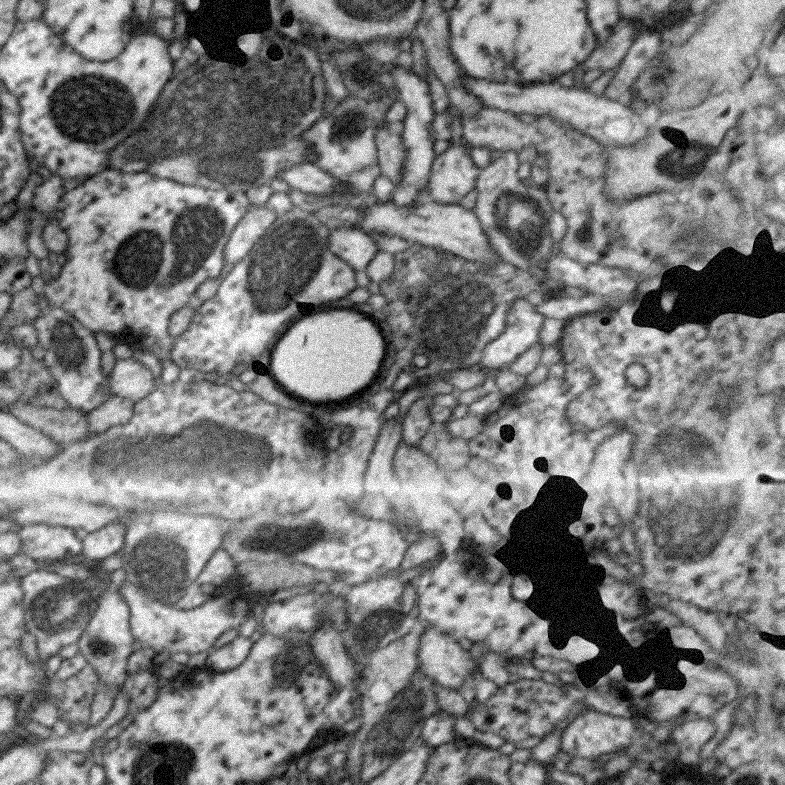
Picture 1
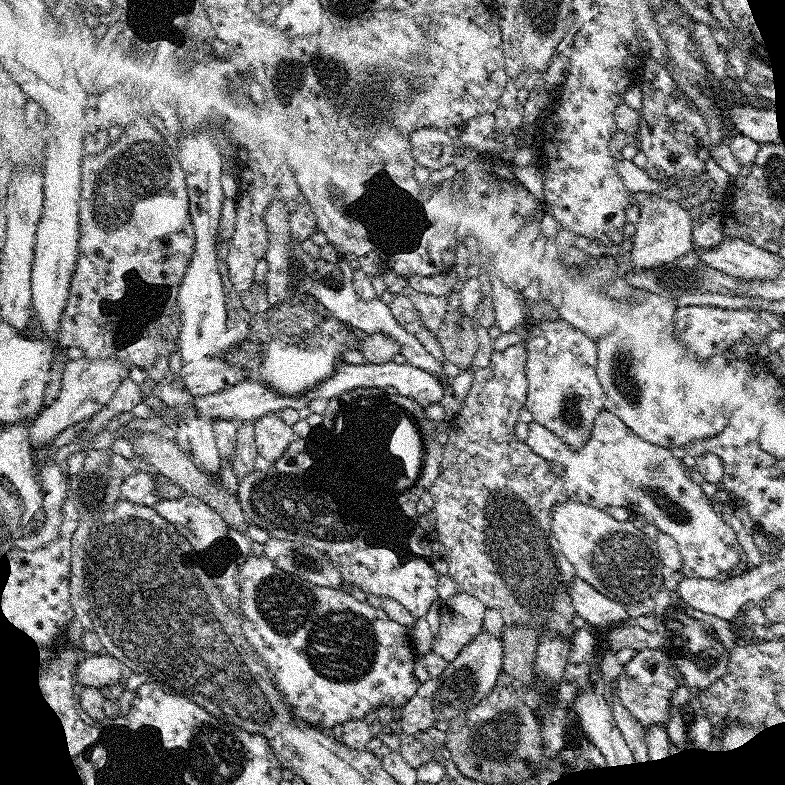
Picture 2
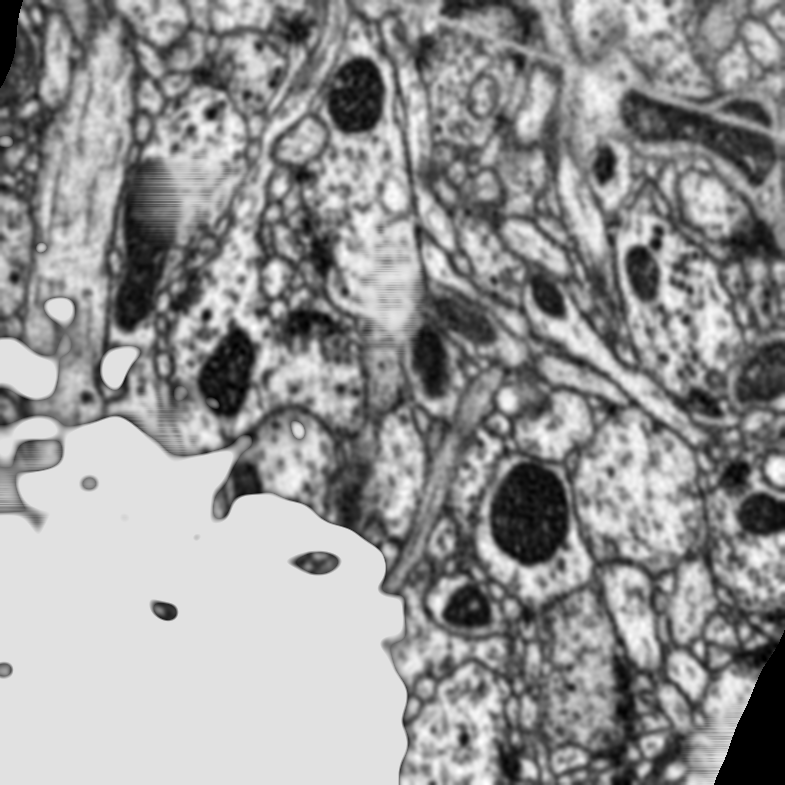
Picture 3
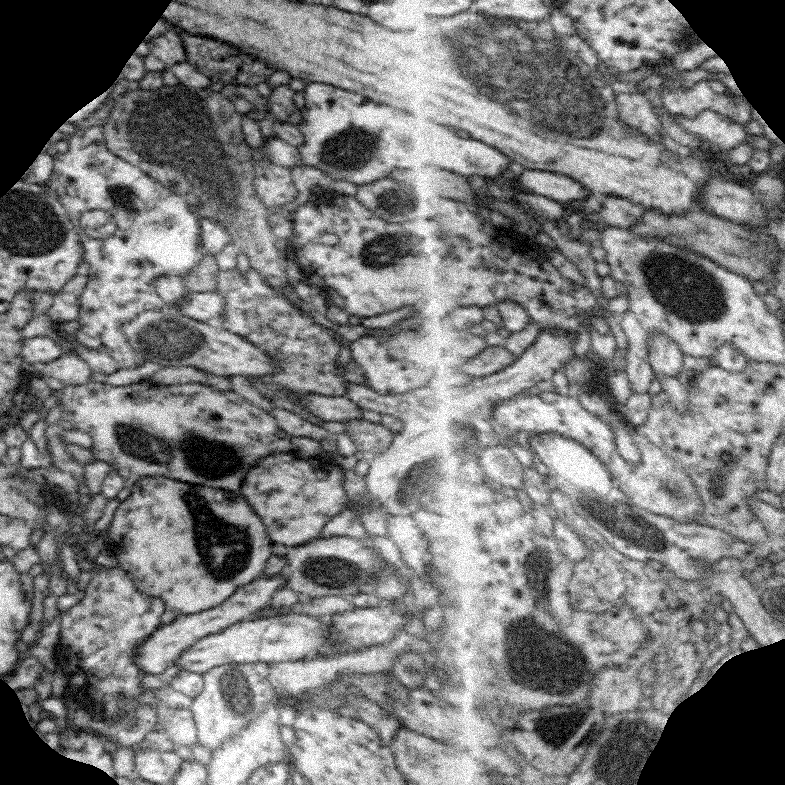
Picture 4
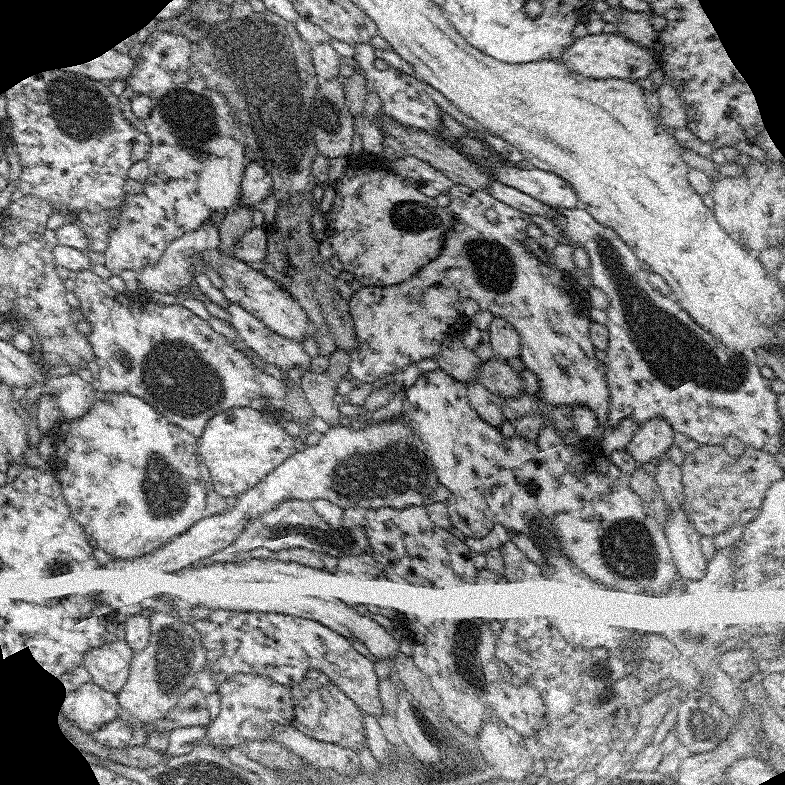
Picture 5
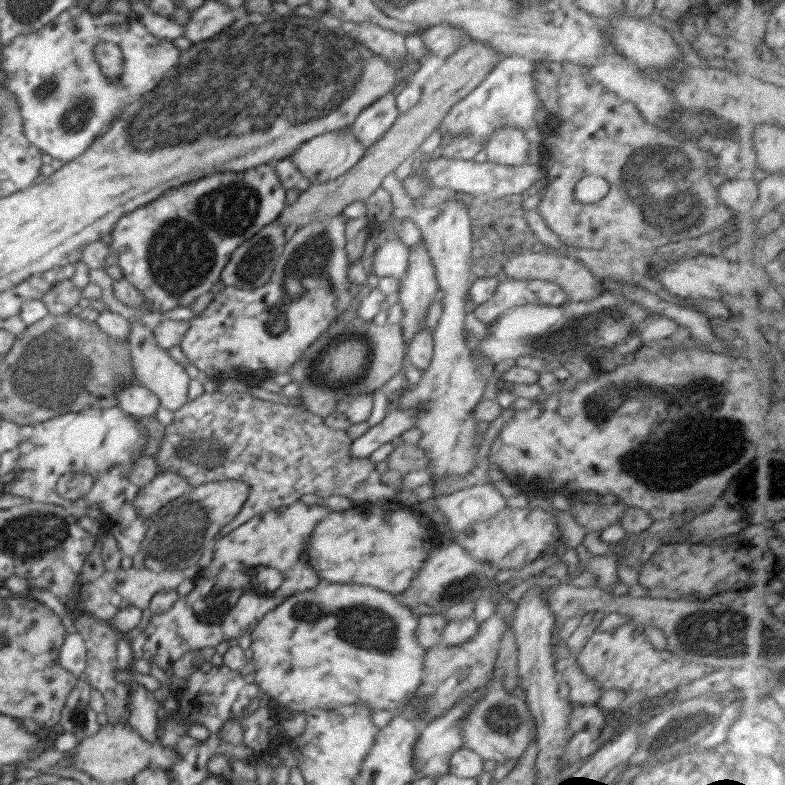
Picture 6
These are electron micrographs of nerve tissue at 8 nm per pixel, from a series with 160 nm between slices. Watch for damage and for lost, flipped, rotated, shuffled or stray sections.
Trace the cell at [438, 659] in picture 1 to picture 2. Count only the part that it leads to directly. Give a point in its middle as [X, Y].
[664, 233]

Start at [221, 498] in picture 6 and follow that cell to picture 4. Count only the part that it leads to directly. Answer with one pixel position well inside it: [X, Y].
[164, 338]

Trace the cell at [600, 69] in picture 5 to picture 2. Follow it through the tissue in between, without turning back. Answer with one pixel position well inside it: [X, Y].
[95, 672]

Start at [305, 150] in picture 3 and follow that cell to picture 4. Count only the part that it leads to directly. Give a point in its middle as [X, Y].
[664, 358]

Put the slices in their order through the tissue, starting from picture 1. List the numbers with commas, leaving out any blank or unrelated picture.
1, 2, 6, 4, 5, 3

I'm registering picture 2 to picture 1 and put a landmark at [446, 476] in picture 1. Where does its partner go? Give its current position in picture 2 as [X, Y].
[459, 304]

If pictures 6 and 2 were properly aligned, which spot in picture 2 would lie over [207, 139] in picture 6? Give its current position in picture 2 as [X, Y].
[219, 644]

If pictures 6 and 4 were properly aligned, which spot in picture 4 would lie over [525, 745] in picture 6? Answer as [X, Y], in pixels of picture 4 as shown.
[231, 713]

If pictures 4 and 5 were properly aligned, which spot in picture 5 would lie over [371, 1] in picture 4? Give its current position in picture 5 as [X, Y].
[474, 11]

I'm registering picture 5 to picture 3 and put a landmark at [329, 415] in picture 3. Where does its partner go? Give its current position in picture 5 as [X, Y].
[386, 300]

